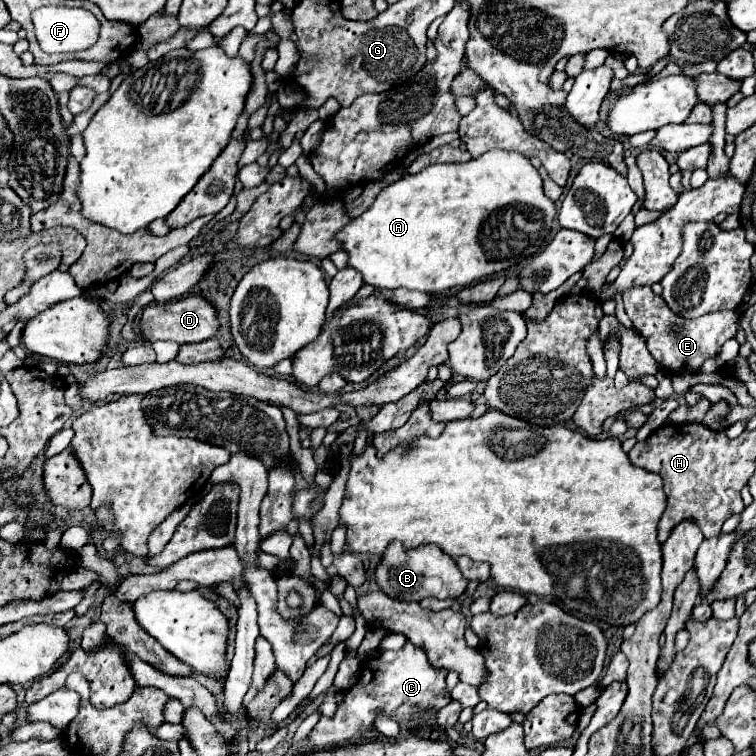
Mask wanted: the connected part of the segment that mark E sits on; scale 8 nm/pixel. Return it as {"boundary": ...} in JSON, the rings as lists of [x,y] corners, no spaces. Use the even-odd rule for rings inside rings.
{"boundary":[[[647,285],[627,289],[623,293],[623,301],[625,311],[637,331],[645,331],[645,337],[653,339],[653,357],[671,371],[673,367],[687,367],[691,373],[699,371],[703,361],[715,357],[723,343],[737,334],[737,311],[717,311],[697,319],[681,319],[673,315],[669,307],[665,307],[665,301],[659,295],[653,295],[651,287]]]}

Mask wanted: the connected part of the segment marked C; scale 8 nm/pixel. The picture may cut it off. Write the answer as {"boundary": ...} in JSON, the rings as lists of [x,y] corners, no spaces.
{"boundary":[[[409,641],[397,651],[381,651],[373,661],[365,661],[361,679],[347,691],[347,699],[337,707],[335,717],[321,717],[315,729],[309,733],[309,741],[313,747],[341,745],[345,739],[371,729],[377,709],[383,709],[399,725],[409,727],[419,721],[421,713],[429,709],[437,711],[451,701],[451,697],[445,693],[445,675],[445,669],[435,669],[429,663],[425,651]]]}

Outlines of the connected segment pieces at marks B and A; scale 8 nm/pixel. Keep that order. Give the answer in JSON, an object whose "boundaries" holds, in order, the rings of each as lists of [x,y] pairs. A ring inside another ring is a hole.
{"boundaries":[[[[401,543],[389,545],[389,551],[385,551],[385,559],[375,571],[375,579],[381,585],[381,591],[385,591],[389,597],[405,599],[405,601],[421,601],[425,597],[457,599],[467,589],[469,583],[461,575],[455,559],[445,555],[439,547],[425,545],[413,551],[403,551]]],[[[491,149],[467,163],[429,165],[417,175],[403,175],[399,181],[385,187],[365,213],[353,217],[335,239],[349,255],[347,267],[359,271],[367,285],[389,291],[407,287],[447,293],[485,281],[489,275],[519,265],[541,251],[551,235],[553,217],[555,205],[545,197],[541,175],[531,161],[517,151]]]]}

